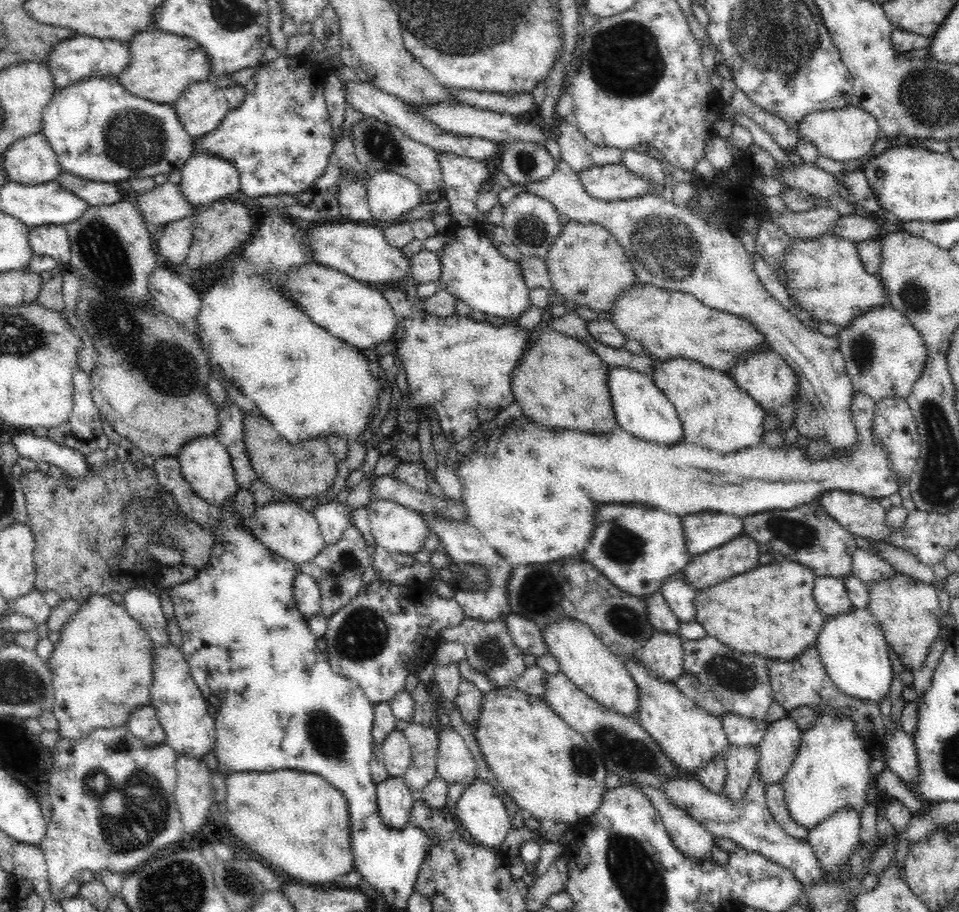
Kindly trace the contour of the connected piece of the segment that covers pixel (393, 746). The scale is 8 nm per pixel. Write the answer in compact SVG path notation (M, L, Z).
M393 730L381 744L384 764L392 777L402 777L411 763L411 745L403 731Z

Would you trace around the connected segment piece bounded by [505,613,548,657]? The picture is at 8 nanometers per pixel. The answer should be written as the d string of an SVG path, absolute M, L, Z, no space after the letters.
M510 613L505 621L514 642L525 653L539 657L548 652L548 647L543 642L540 625L516 613Z

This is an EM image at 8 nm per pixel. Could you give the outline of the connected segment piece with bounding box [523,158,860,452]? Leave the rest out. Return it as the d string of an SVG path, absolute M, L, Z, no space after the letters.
M562 158L557 161L556 170L550 176L536 182L523 183L523 192L548 199L548 202L551 202L561 214L566 214L570 221L604 226L613 234L613 237L628 254L628 258L634 263L635 273L638 275L640 284L652 284L661 287L662 290L676 290L693 294L706 306L748 319L748 322L751 322L752 326L755 326L756 330L765 336L767 344L796 373L798 390L795 392L793 402L795 408L793 426L799 434L805 436L809 441L812 438L823 438L827 442L827 452L834 450L842 452L856 444L860 434L852 421L852 409L850 409L856 390L848 376L846 361L838 346L837 333L833 336L825 336L818 331L813 331L780 304L762 285L739 235L732 233L730 229L722 231L710 223L706 224L704 219L690 213L690 209L686 206L680 207L674 201L670 202L661 195L653 193L616 202L596 200L584 190L578 175Z

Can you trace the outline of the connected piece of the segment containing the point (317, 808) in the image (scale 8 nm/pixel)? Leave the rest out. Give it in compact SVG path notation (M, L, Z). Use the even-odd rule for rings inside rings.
M296 770L276 772L243 772L226 776L227 828L252 852L268 860L274 868L294 876L300 884L320 886L353 870L351 832L349 829L348 801L341 790L332 786L319 774L304 774Z

